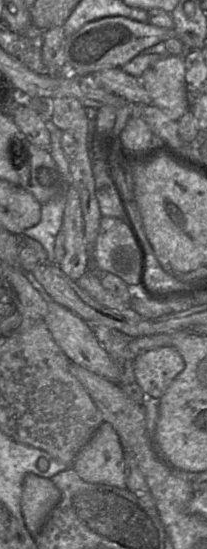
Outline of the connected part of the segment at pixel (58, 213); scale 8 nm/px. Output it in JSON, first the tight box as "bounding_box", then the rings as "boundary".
{"bounding_box":[22,195,66,263],"boundary":[[[61,195],[41,205],[40,221],[22,234],[41,243],[47,252],[49,263],[54,263],[55,240],[62,227],[65,203],[66,195]]]}

